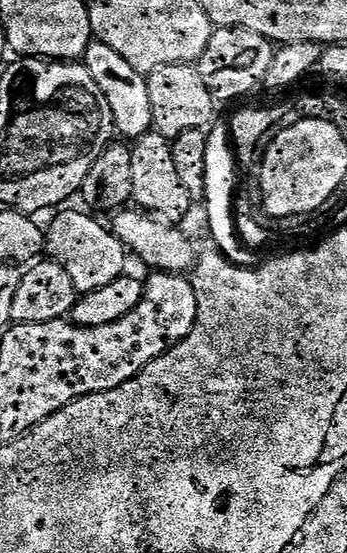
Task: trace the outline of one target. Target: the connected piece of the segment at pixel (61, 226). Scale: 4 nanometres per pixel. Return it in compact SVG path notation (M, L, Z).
M64 209L64 214L56 213L55 219L51 222L51 227L45 230L45 250L48 250L50 257L63 266L65 272L69 274L69 280L73 280L76 291L80 295L93 292L97 288L105 288L105 284L113 284L113 280L124 277L125 270L123 265L126 264L127 258L125 247L112 233L110 229L103 228L102 224L98 222L98 217L92 216L90 213L84 212L82 209L76 210Z

